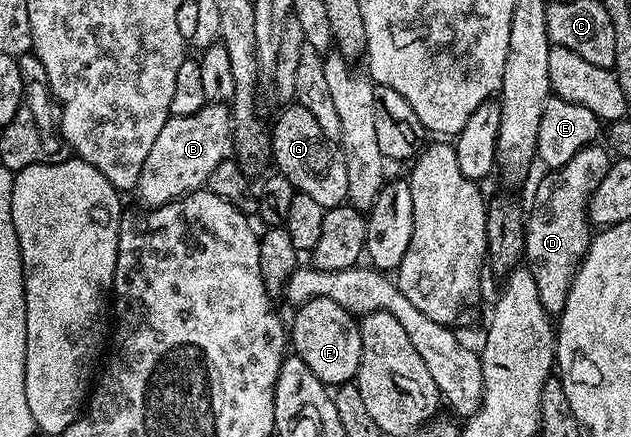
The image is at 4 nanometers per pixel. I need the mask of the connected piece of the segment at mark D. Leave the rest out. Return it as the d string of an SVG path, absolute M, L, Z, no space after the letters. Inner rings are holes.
M604 146L584 147L575 153L575 157L571 157L571 161L567 161L567 165L546 170L546 175L538 181L533 191L533 208L528 208L525 220L523 263L529 268L531 277L535 277L539 301L543 301L543 309L547 312L561 312L567 301L577 267L589 248L589 200L603 177L607 177L610 162L610 152Z

